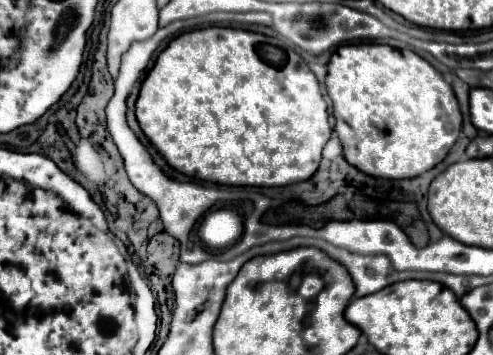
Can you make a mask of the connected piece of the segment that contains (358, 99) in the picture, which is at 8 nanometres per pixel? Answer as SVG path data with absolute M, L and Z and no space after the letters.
M382 44L340 46L328 62L326 90L334 104L334 130L342 140L344 158L370 176L390 180L414 178L444 160L462 132L462 114L452 86L436 68L410 50Z

